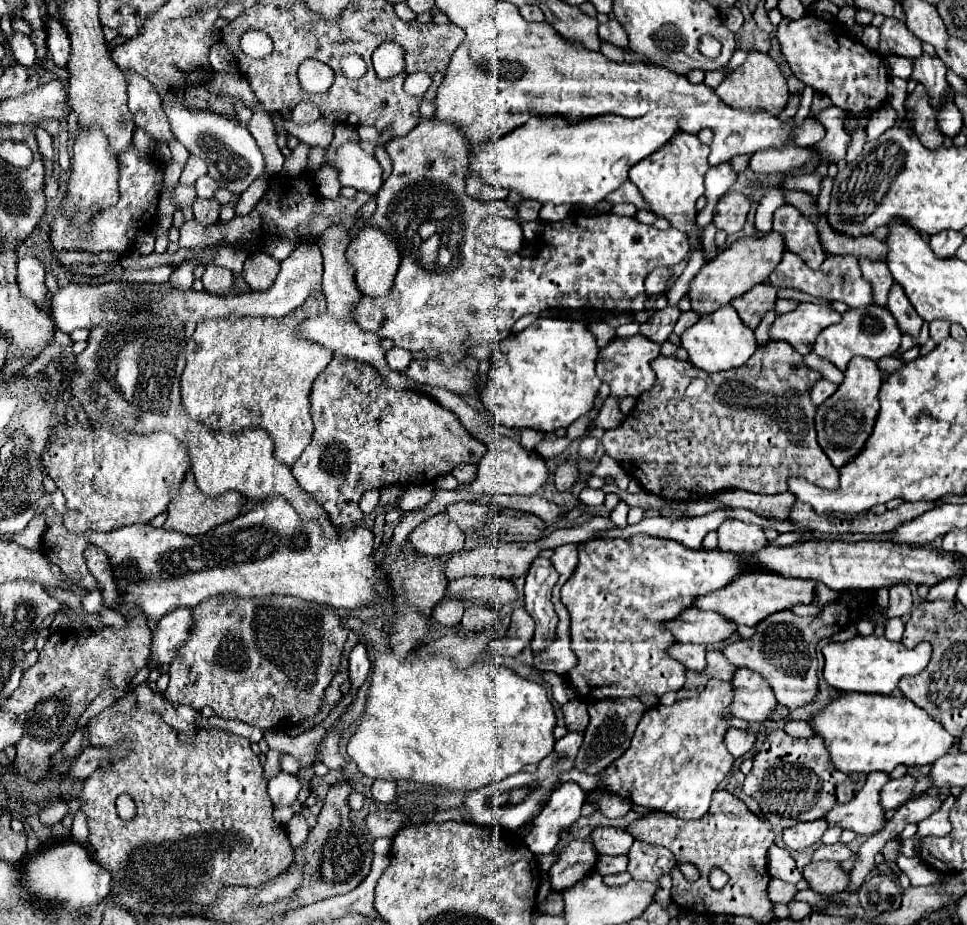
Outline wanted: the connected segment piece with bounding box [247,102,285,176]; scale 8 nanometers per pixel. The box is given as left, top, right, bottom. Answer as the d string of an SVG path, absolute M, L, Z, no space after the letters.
M257 102L252 108L253 118L247 122L247 130L249 134L257 140L263 156L265 156L265 162L267 162L267 172L269 176L275 176L281 172L283 168L283 156L277 148L277 142L275 142L275 126L273 126L273 120L271 116L261 108L261 104Z

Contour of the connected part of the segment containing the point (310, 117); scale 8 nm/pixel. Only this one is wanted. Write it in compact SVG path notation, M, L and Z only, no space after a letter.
M301 102L291 110L291 120L297 124L305 124L305 122L315 122L321 118L321 112L317 106L313 106L313 102Z

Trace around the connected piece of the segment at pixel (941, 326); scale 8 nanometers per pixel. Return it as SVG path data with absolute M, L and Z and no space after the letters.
M937 320L937 322L931 322L929 324L929 328L931 328L931 338L939 344L941 340L945 340L947 336L949 336L949 322L945 322L945 320Z

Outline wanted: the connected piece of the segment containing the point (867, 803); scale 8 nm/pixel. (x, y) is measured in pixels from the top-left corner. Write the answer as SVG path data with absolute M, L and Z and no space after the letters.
M867 774L865 786L847 804L835 806L825 818L829 824L853 830L863 836L873 836L887 826L887 812L881 806L881 788L889 782L889 774Z

